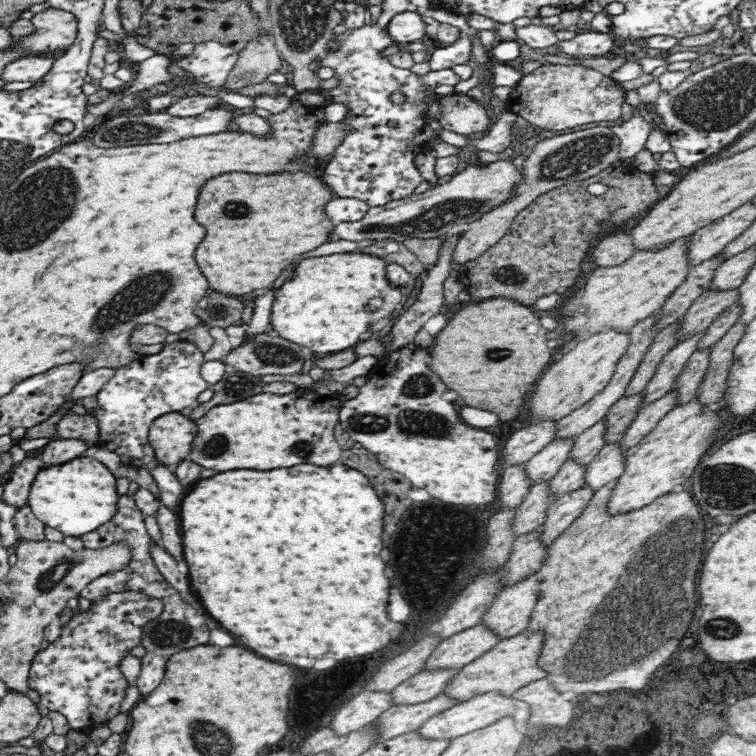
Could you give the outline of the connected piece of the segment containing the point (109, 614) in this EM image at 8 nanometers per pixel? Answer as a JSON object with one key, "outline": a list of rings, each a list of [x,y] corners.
{"outline":[[[124,591],[110,594],[98,602],[94,602],[87,612],[73,609],[71,620],[62,627],[61,636],[51,642],[45,650],[41,650],[32,661],[29,672],[29,688],[38,690],[40,704],[43,708],[56,710],[64,714],[70,728],[85,733],[107,724],[109,718],[114,718],[120,712],[120,702],[124,698],[124,688],[128,686],[118,664],[124,656],[130,654],[130,649],[140,644],[142,626],[158,618],[162,614],[163,602],[156,597],[147,597],[140,591]]]}

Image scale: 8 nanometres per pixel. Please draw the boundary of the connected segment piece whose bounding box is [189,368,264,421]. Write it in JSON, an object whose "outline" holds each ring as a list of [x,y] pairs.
{"outline":[[[229,368],[222,375],[221,380],[210,388],[214,391],[212,398],[202,404],[197,404],[189,417],[194,421],[204,416],[210,408],[220,404],[240,402],[248,397],[260,395],[264,388],[261,376],[254,376],[249,372],[240,372]]]}

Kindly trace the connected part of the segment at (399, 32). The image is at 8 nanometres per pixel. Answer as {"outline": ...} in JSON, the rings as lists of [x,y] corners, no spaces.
{"outline":[[[406,11],[396,14],[387,24],[389,36],[395,43],[402,46],[410,42],[420,41],[426,33],[423,16],[416,11]]]}

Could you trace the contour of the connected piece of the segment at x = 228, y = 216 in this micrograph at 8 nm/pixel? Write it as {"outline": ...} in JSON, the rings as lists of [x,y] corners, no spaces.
{"outline":[[[284,172],[270,176],[254,174],[222,174],[206,182],[200,192],[196,218],[206,228],[206,238],[196,250],[196,262],[215,291],[235,297],[268,288],[296,254],[314,250],[328,240],[334,224],[324,214],[324,206],[334,198],[332,189],[306,172]]]}

